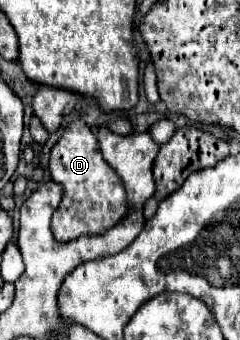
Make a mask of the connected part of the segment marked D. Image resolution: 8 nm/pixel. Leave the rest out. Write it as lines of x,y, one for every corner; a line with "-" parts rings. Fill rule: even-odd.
75,120
63,130
61,138
51,150
49,172
51,178
63,186
63,200
51,220
51,232
55,240
69,242
83,234
103,234
115,226
121,216
125,216
127,200
123,182
103,160
97,136
83,120

